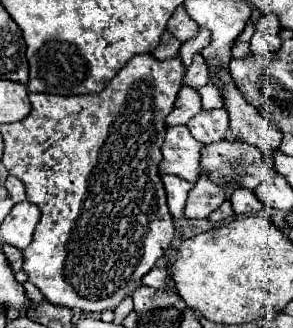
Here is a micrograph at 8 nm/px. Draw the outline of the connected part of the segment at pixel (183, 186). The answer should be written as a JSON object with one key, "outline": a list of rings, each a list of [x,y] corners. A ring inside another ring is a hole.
{"outline":[[[162,175],[162,183],[166,187],[166,195],[168,195],[168,207],[174,219],[184,219],[184,203],[186,203],[186,195],[192,189],[192,183],[174,177],[174,175]]]}

